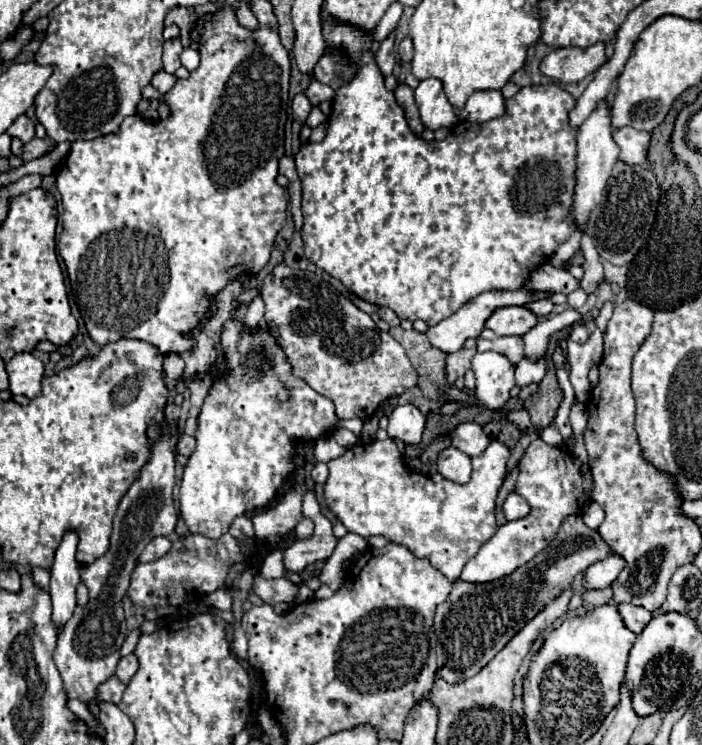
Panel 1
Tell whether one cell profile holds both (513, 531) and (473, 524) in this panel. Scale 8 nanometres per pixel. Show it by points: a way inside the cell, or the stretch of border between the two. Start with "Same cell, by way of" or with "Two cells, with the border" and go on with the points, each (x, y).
Two cells, with the border (460, 579), (464, 566), (496, 534), (499, 525)

